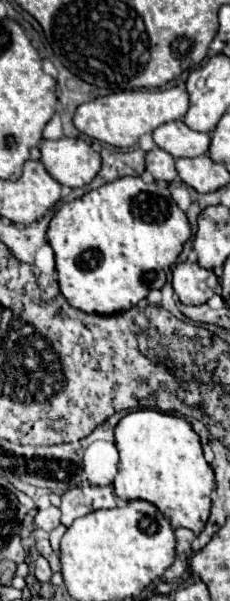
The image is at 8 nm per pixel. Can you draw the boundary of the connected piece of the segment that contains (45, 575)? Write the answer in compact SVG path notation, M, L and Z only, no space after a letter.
M37 557L37 561L35 561L35 577L41 581L41 583L45 583L45 581L49 581L51 579L51 569L49 569L49 563L47 563L47 559L45 557Z

